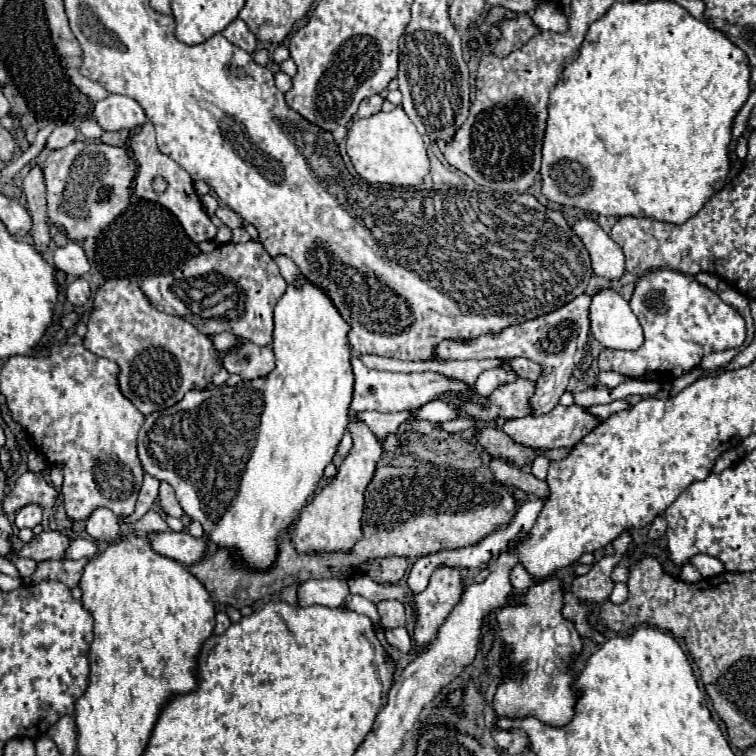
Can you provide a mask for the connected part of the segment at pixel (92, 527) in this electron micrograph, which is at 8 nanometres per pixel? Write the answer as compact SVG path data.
M98 508L86 520L86 532L96 542L114 542L120 538L120 522L118 516L108 508Z

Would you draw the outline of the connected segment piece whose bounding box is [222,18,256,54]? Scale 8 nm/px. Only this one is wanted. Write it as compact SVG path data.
M236 18L230 26L226 26L226 28L222 30L222 36L228 38L228 40L230 40L232 44L236 44L238 48L250 52L250 54L256 50L256 38L254 38L254 34L248 30L248 26L246 26L240 18Z

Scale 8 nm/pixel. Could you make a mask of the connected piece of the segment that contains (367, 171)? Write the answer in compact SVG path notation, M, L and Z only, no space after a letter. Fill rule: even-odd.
M402 106L392 112L378 112L368 118L356 118L350 126L346 152L356 172L368 184L392 184L392 186L418 186L430 172L430 160L422 136L414 122L404 114Z

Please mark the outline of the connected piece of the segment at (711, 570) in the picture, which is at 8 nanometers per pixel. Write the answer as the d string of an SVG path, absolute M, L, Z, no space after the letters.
M696 554L690 558L690 564L696 566L696 570L704 576L704 578L710 578L710 576L716 576L716 574L722 574L724 572L724 566L720 560L712 558L712 556L706 556L706 554Z

